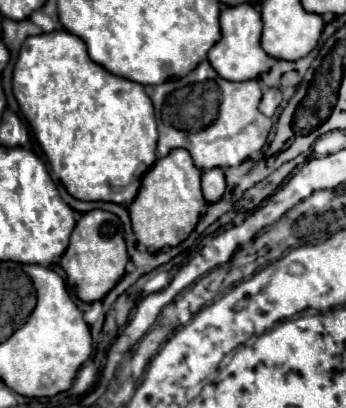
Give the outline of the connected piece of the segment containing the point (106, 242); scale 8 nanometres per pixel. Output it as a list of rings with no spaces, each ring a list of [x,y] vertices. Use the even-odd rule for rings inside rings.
[[[92,210],[82,214],[70,236],[70,246],[60,258],[60,266],[66,272],[68,286],[76,290],[76,296],[82,302],[102,300],[124,276],[126,262],[128,262],[128,252],[122,232],[118,230],[118,218],[104,210]]]

